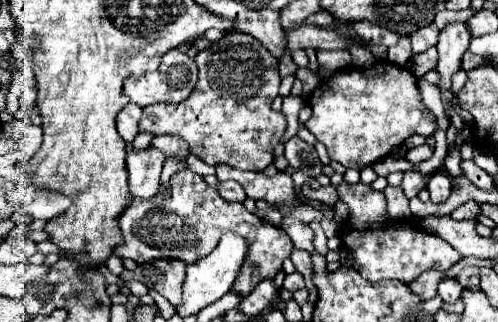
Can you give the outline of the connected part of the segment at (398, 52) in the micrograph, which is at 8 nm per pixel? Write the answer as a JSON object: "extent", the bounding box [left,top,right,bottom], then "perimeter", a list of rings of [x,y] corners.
{"extent":[388,37,412,67],"perimeter":[[[402,37],[394,47],[388,49],[388,59],[396,65],[402,65],[406,67],[408,61],[412,59],[412,49],[410,49],[410,39],[408,37]]]}

